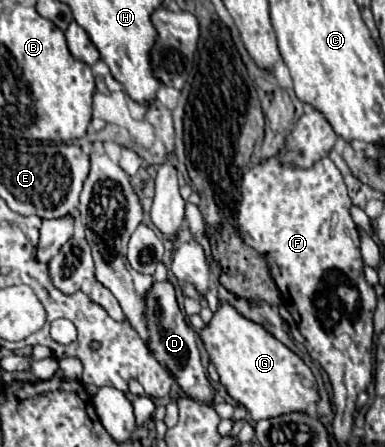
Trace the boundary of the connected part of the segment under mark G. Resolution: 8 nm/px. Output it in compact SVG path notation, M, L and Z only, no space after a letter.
M221 304L209 326L203 328L199 336L221 376L221 384L233 400L247 408L251 422L291 412L307 412L309 404L319 402L317 380L309 366L267 330L263 330L263 326L243 318L233 306Z

